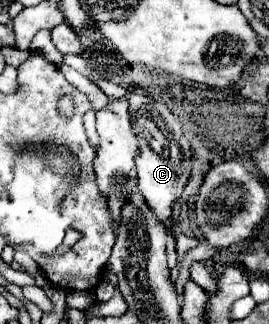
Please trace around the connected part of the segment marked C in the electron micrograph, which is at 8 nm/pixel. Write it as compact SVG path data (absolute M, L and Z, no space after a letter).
M135 92L127 94L131 102L131 126L139 142L139 158L137 158L137 176L139 176L139 192L145 198L145 202L151 206L151 210L157 214L159 220L167 224L169 230L169 218L173 202L183 194L183 186L191 174L191 146L183 134L183 128L179 120L169 112L169 108L149 96L141 96Z

